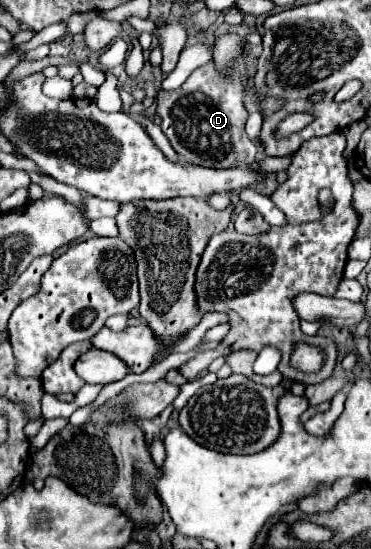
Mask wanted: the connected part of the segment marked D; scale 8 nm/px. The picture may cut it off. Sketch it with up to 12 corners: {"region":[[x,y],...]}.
{"region":[[202,66],[156,96],[184,162],[254,162],[238,76]]}

